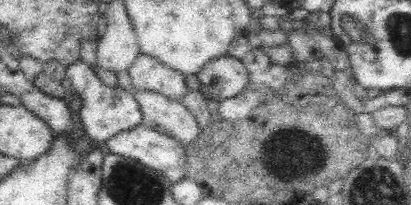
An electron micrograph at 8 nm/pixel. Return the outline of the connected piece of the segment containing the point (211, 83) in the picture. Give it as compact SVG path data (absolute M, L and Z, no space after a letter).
M229 55L210 60L196 77L204 98L217 102L238 96L248 86L249 79L242 60Z

